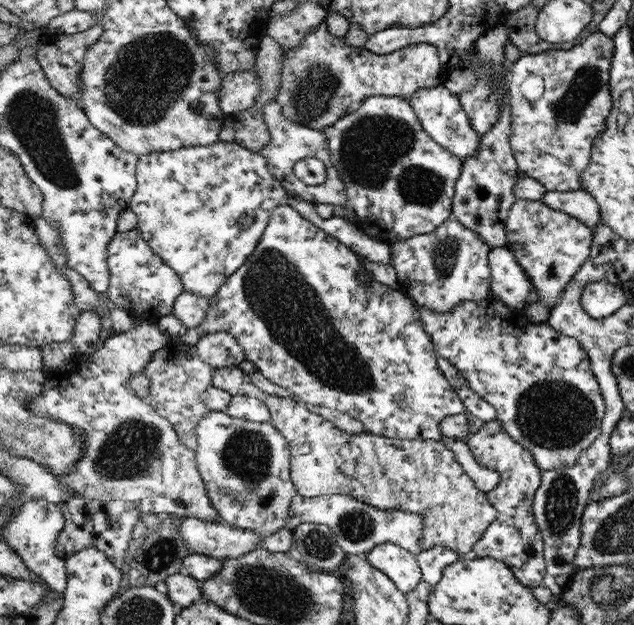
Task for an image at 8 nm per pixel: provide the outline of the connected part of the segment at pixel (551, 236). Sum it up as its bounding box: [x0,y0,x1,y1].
[506,199,594,309]

